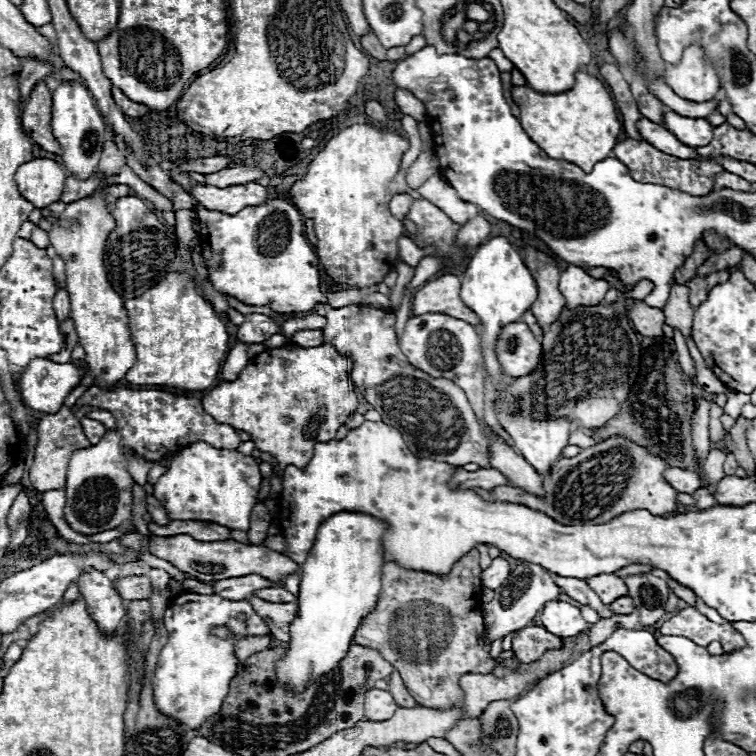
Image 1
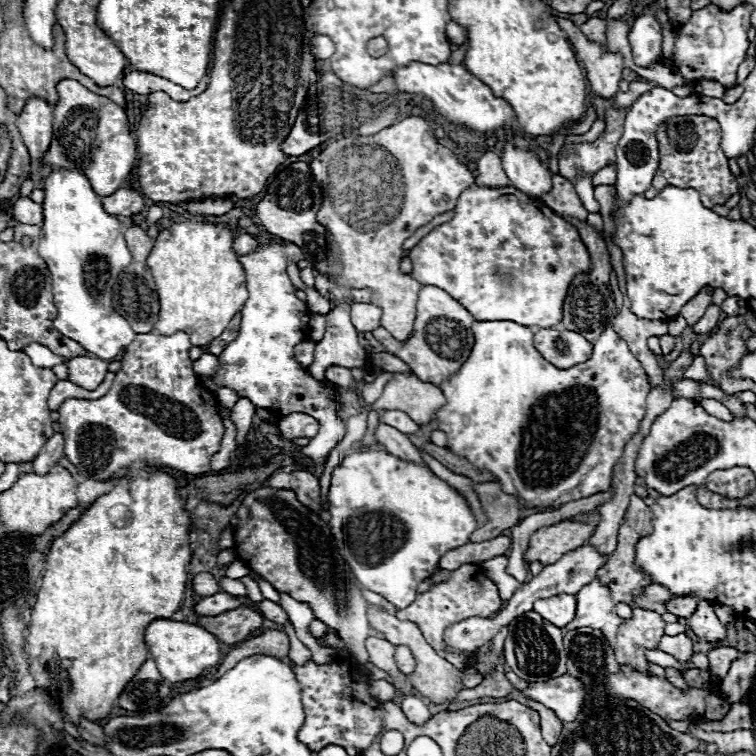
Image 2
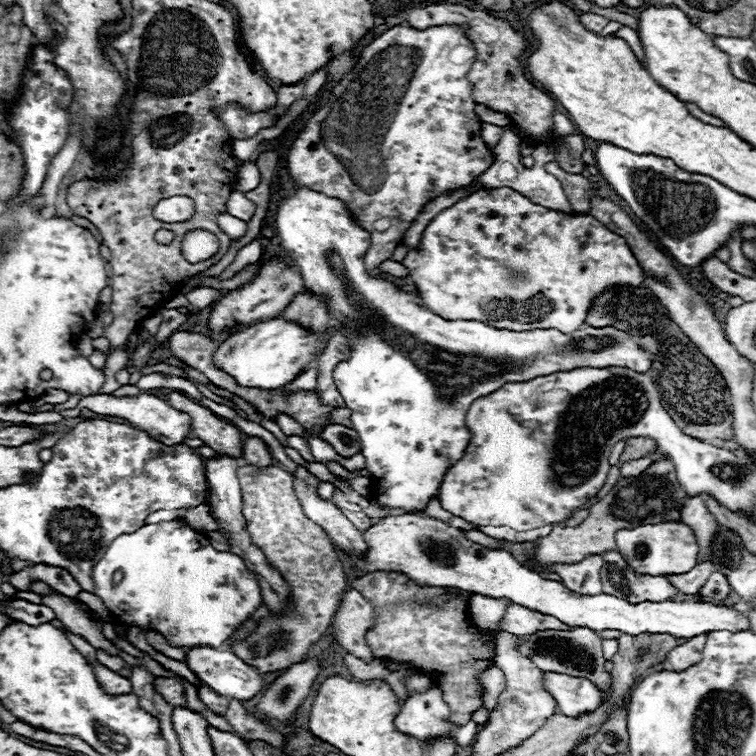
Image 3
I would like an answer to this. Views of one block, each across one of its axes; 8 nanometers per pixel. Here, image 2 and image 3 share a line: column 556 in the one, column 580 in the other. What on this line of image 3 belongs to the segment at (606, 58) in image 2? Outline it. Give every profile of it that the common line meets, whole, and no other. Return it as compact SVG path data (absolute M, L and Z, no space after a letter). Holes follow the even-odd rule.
M590 12L582 14L582 16L580 16L580 22L582 22L582 26L584 26L586 30L592 30L592 32L600 32L600 30L608 24L608 20L606 20L604 16L590 14Z

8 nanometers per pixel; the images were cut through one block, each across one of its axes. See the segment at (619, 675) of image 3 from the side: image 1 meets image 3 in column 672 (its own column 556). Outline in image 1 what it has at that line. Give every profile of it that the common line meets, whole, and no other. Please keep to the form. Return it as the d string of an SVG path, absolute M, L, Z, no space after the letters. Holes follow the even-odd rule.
M526 626L522 630L516 632L516 636L512 638L512 650L516 654L516 658L524 664L536 662L546 650L552 648L562 648L564 640L546 632L542 626Z

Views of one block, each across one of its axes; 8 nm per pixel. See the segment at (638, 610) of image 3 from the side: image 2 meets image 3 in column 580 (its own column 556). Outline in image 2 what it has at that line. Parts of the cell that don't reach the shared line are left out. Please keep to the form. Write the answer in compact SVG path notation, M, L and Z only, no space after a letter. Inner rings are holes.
M556 594L552 598L544 598L534 602L534 612L538 612L544 620L552 622L558 628L566 628L574 620L576 614L576 596L572 594Z

